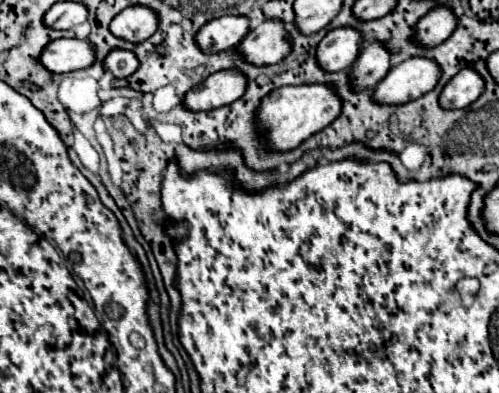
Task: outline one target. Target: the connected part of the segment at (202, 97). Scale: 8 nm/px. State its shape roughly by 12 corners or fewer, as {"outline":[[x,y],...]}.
{"outline":[[234,69],[208,75],[184,105],[208,111],[244,95],[248,77]]}

